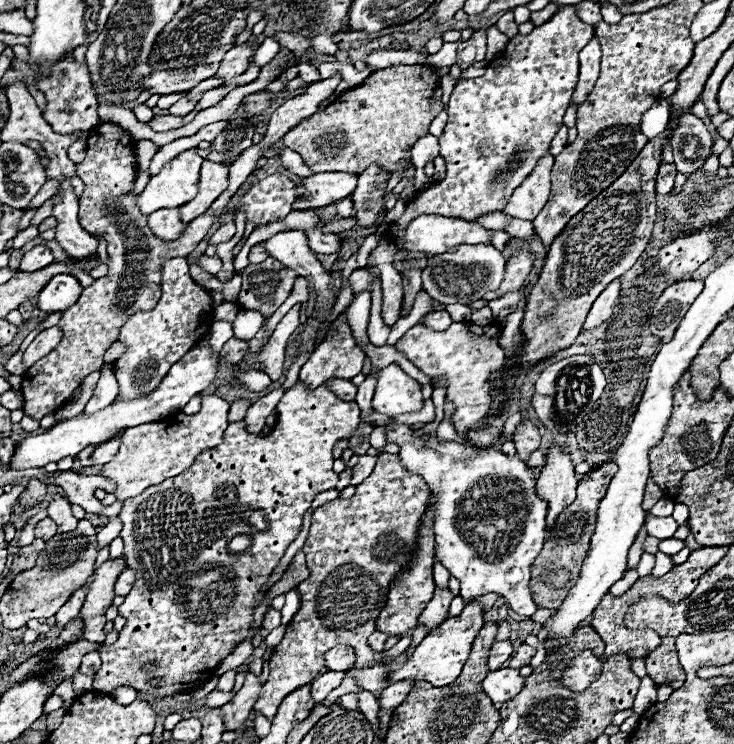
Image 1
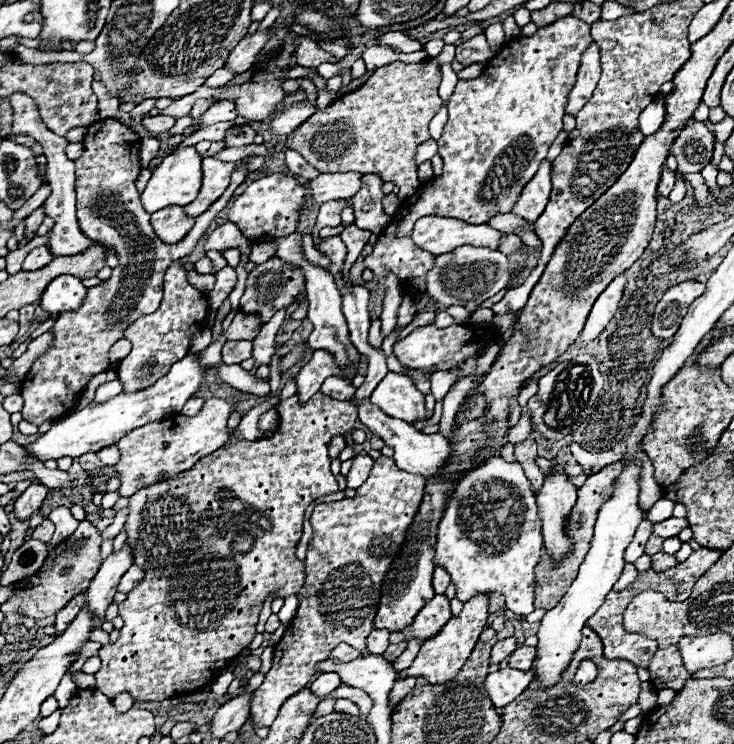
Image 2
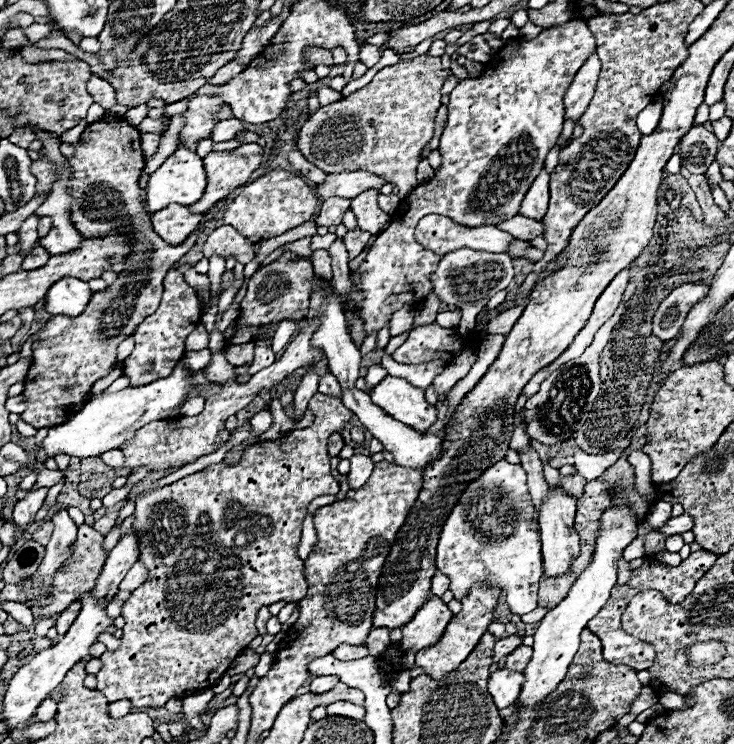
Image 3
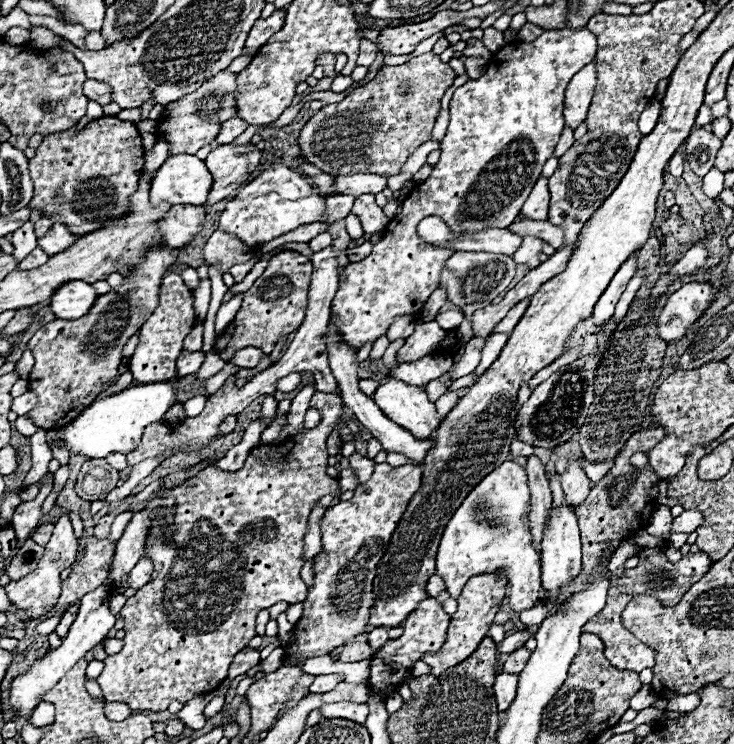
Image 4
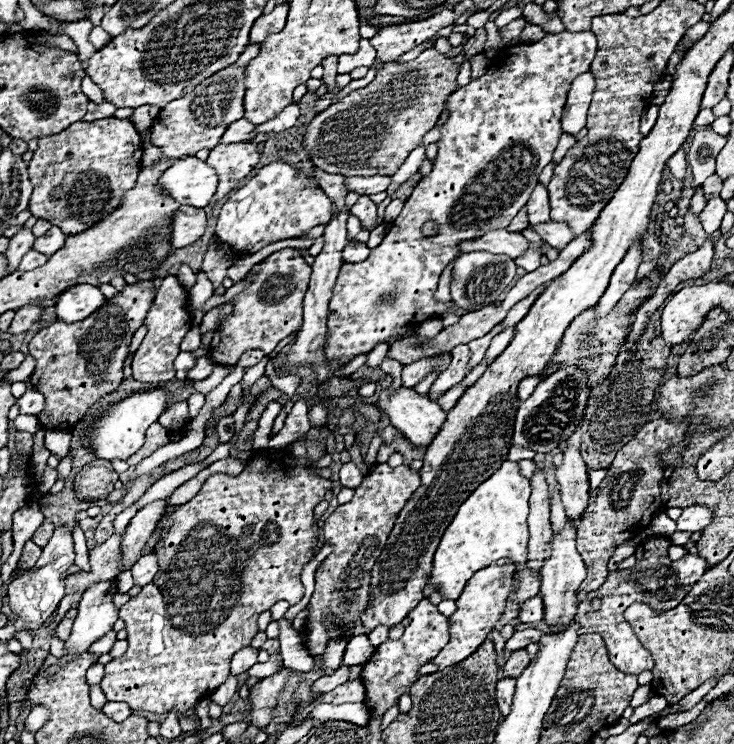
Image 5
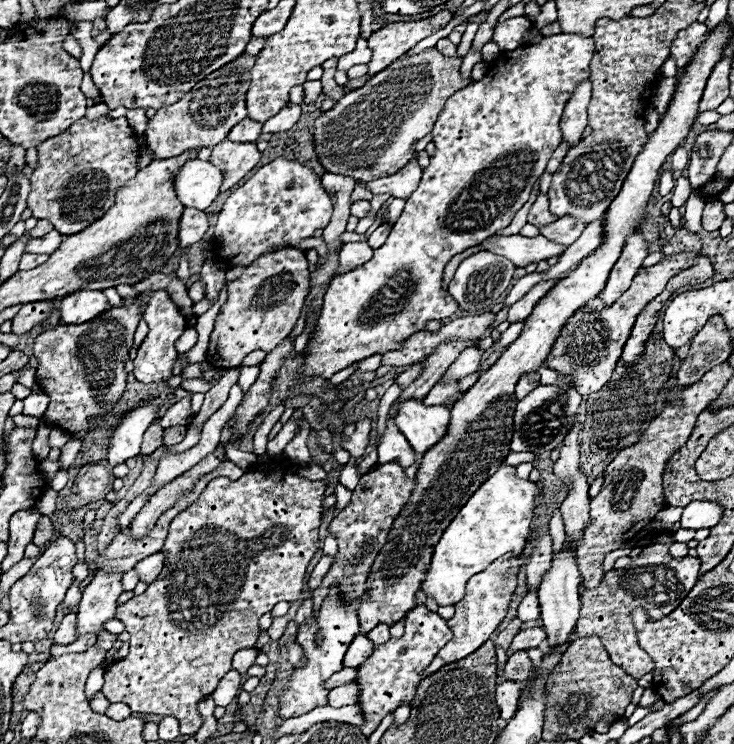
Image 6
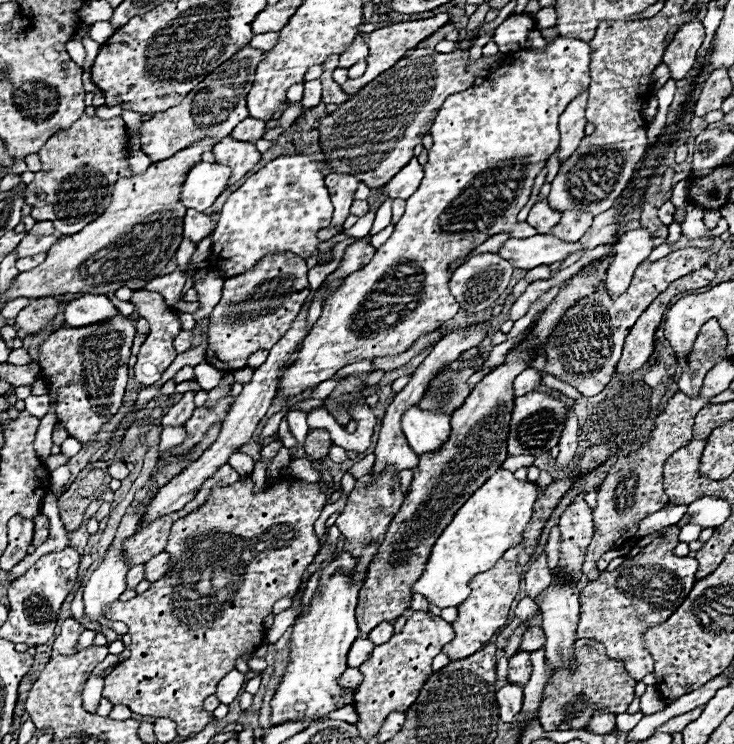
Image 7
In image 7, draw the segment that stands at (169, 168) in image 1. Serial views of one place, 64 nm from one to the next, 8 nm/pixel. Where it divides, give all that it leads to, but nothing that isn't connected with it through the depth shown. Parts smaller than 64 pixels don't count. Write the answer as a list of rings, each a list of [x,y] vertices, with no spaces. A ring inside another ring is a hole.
[[[198,162],[186,172],[180,200],[186,208],[204,212],[226,190],[230,170],[224,164]]]

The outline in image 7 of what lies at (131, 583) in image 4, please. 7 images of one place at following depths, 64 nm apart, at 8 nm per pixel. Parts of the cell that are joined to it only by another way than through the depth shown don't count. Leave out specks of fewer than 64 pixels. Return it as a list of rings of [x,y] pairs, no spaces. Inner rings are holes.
[[[160,552],[156,556],[152,556],[146,564],[144,564],[144,576],[148,582],[156,582],[160,576],[164,576],[164,572],[168,572],[168,566],[172,566],[172,560],[166,552]]]

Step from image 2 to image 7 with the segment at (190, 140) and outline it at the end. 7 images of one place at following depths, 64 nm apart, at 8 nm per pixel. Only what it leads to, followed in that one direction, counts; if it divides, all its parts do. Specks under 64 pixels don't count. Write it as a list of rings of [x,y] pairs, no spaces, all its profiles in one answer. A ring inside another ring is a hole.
[[[250,116],[246,120],[242,120],[234,130],[232,130],[232,138],[234,140],[248,140],[248,142],[256,142],[264,136],[264,128],[266,124],[262,120],[252,120]]]

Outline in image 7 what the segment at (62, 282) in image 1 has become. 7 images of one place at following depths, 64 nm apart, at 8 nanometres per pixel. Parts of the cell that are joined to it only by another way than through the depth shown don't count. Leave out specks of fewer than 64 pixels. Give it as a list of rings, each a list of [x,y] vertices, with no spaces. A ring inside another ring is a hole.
[[[82,294],[80,298],[72,300],[64,308],[64,322],[66,326],[80,326],[92,324],[100,320],[108,320],[108,316],[116,314],[118,310],[108,300],[106,294]]]

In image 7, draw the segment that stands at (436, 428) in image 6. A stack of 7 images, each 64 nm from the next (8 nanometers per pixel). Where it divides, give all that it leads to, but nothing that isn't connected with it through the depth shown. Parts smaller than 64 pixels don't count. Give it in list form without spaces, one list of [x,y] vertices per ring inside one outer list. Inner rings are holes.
[[[410,406],[402,414],[400,424],[402,424],[402,432],[408,438],[410,448],[418,456],[422,456],[426,452],[440,448],[440,444],[444,444],[444,440],[448,438],[450,414]]]

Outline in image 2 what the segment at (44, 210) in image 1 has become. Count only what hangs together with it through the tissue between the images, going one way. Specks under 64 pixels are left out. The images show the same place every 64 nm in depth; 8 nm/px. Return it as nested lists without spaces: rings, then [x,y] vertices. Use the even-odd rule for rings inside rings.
[[[38,208],[38,210],[34,210],[28,218],[26,218],[26,234],[32,234],[32,232],[36,232],[38,230],[38,226],[42,224],[42,220],[46,218],[46,214],[44,214],[44,208]]]

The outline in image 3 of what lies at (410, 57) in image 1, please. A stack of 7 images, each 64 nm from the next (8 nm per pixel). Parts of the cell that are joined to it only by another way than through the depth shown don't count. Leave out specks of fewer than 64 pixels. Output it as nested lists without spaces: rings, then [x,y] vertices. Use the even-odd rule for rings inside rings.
[[[364,44],[360,48],[360,62],[364,62],[368,68],[372,68],[374,64],[378,64],[382,58],[382,48],[372,46],[372,44]]]

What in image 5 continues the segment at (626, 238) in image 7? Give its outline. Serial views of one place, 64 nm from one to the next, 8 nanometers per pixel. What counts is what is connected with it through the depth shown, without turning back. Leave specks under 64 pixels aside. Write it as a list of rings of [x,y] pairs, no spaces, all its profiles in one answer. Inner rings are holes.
[[[636,244],[628,250],[628,256],[624,256],[624,260],[618,264],[618,268],[614,270],[614,274],[610,278],[610,284],[608,284],[604,296],[596,304],[598,316],[606,316],[608,312],[612,312],[612,308],[618,304],[620,296],[624,296],[624,292],[632,286],[640,262],[642,262],[642,246]]]

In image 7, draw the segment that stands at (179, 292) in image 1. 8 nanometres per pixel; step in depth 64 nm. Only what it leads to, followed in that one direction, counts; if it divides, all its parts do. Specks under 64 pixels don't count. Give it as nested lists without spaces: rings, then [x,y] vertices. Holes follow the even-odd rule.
[[[136,290],[130,302],[138,308],[138,314],[140,314],[142,318],[146,318],[148,324],[150,324],[150,334],[148,334],[148,338],[144,340],[144,344],[142,344],[142,348],[140,348],[140,352],[138,352],[138,362],[136,362],[136,366],[134,366],[134,378],[136,378],[140,384],[150,386],[150,384],[154,384],[156,380],[162,378],[162,374],[166,372],[166,368],[168,368],[168,366],[172,364],[172,360],[176,358],[178,352],[174,350],[172,340],[182,332],[182,326],[180,326],[178,312],[176,312],[174,308],[170,308],[170,306],[164,302],[162,294],[158,294],[158,292]]]

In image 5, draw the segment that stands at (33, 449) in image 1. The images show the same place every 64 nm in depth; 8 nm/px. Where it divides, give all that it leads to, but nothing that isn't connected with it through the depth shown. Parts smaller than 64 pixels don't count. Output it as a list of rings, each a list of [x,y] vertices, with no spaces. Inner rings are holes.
[[[152,388],[144,392],[134,392],[118,402],[112,402],[108,408],[102,408],[94,414],[86,414],[80,424],[76,424],[70,432],[88,442],[88,448],[100,460],[126,460],[144,444],[144,432],[150,424],[158,422],[160,414],[166,410],[166,390]]]

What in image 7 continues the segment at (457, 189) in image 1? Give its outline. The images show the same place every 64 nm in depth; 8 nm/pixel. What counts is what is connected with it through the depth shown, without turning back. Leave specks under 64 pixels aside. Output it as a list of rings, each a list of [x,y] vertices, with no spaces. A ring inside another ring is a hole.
[[[558,36],[540,52],[518,50],[506,54],[504,62],[486,76],[480,86],[466,88],[446,98],[430,130],[434,144],[428,150],[428,164],[424,166],[420,188],[408,198],[404,216],[394,226],[386,244],[376,250],[372,262],[346,276],[324,302],[322,316],[304,338],[296,362],[286,368],[280,378],[284,398],[296,396],[302,390],[332,378],[348,364],[406,352],[416,338],[438,330],[460,310],[448,290],[448,264],[452,260],[466,256],[470,250],[500,232],[510,232],[510,236],[516,238],[538,234],[530,224],[516,222],[516,216],[530,198],[534,178],[546,166],[550,154],[558,150],[560,114],[590,84],[588,62],[590,46],[584,40]]]

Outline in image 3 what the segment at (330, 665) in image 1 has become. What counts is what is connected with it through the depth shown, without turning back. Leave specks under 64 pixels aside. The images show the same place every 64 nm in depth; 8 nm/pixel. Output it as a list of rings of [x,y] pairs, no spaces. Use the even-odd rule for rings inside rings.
[[[340,644],[332,654],[334,654],[338,660],[356,660],[356,658],[368,656],[368,650],[366,650],[366,646],[348,646],[348,644]]]

